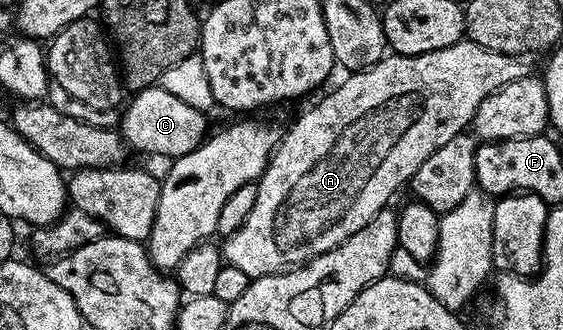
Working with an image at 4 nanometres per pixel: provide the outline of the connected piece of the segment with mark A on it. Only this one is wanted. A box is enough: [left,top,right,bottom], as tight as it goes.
[221,40,532,279]

